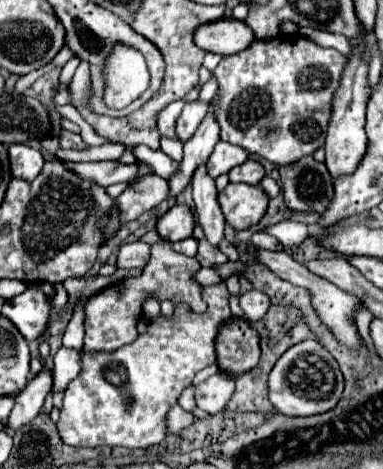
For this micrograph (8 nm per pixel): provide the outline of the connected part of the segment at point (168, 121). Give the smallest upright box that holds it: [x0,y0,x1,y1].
[157,99,185,139]

